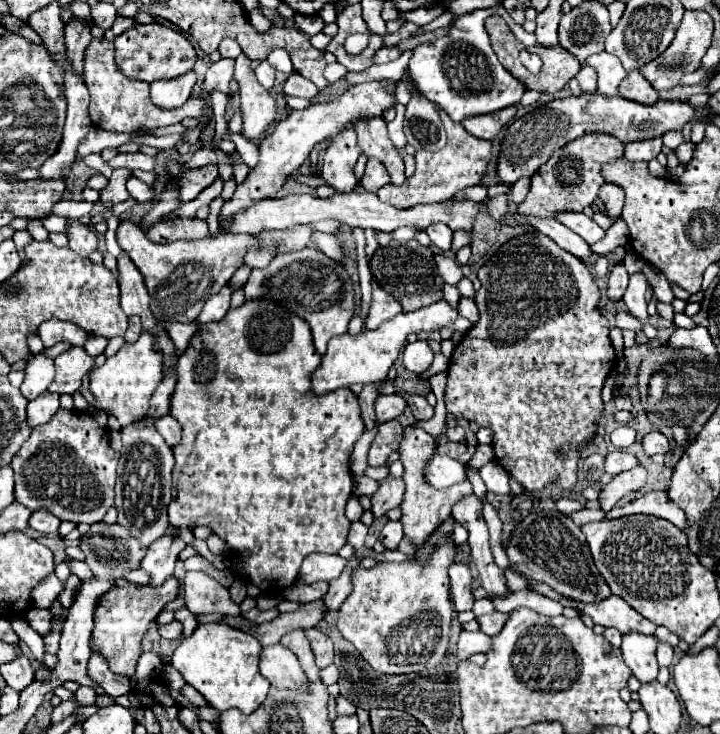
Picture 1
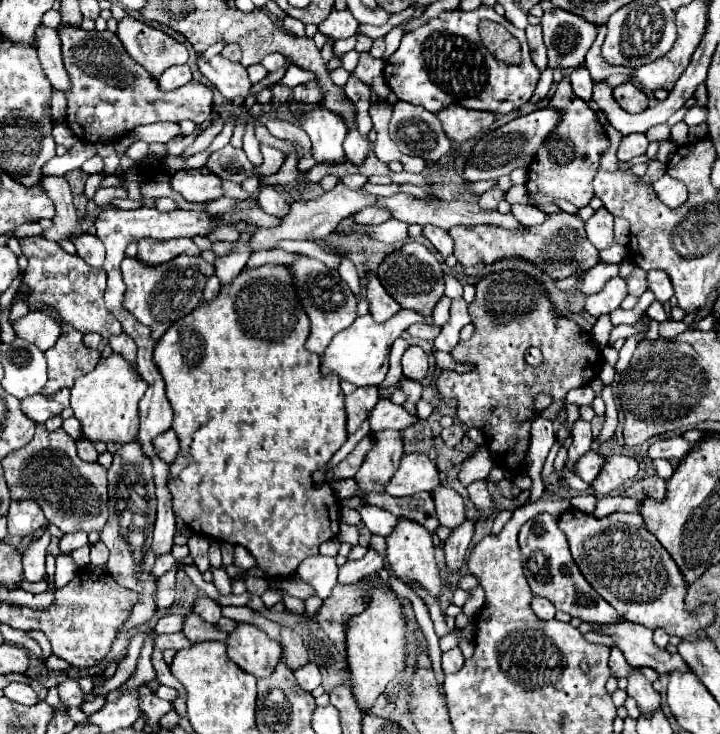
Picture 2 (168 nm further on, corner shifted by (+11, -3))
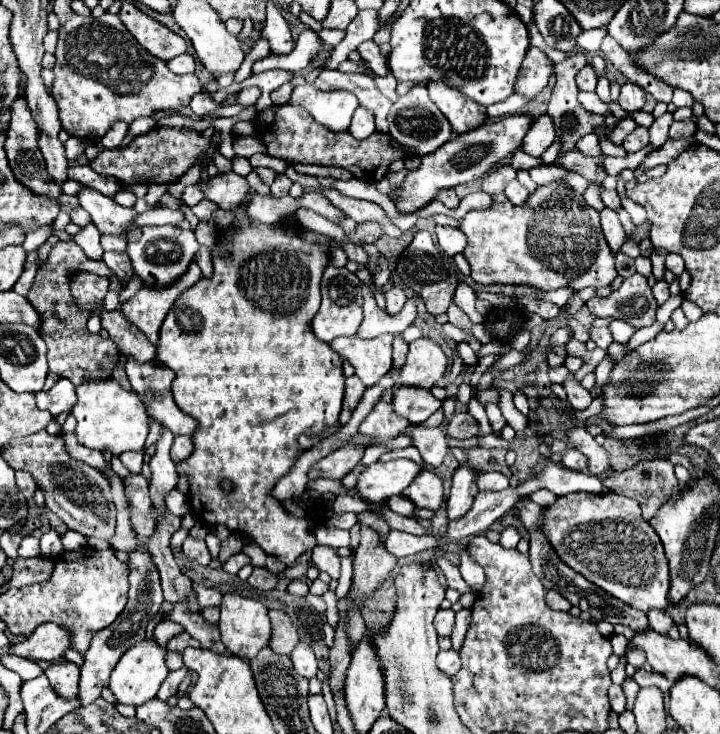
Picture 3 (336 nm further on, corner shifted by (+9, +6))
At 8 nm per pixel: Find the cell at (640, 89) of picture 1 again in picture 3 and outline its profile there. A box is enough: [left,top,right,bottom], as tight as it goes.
[618,83,646,115]

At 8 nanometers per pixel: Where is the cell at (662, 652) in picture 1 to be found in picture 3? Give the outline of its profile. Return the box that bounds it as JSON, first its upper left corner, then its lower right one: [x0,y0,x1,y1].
[648,609,674,635]

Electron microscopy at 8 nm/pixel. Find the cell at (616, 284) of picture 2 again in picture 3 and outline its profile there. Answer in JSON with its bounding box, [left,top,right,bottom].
[586,273,658,329]

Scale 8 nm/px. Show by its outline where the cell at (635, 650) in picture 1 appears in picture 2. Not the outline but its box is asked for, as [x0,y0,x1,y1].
[626,668,660,712]

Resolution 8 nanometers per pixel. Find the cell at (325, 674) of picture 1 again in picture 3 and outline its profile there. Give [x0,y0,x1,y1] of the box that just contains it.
[290,643,318,679]

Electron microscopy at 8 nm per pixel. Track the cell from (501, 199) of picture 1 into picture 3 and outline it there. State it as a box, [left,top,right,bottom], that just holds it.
[482,165,516,195]

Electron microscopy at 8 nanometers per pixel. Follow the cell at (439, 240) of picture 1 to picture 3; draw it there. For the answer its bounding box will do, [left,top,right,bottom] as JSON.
[436,227,468,255]

